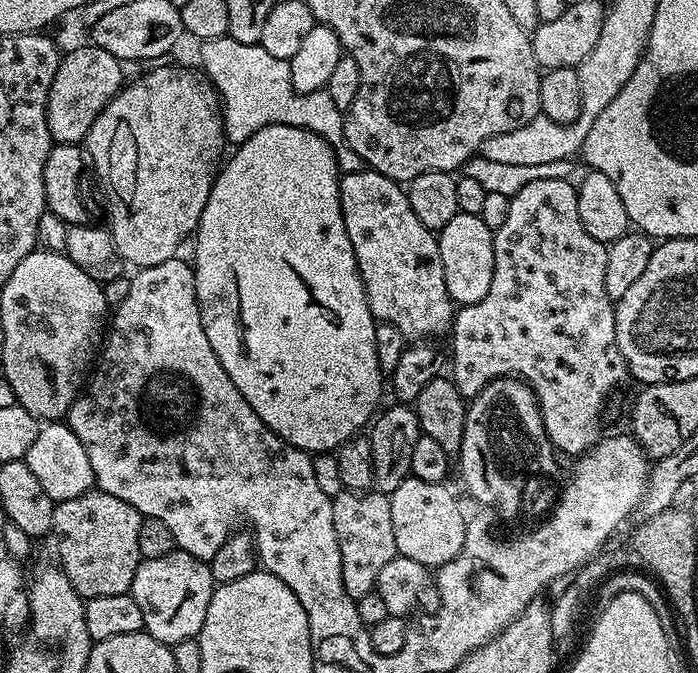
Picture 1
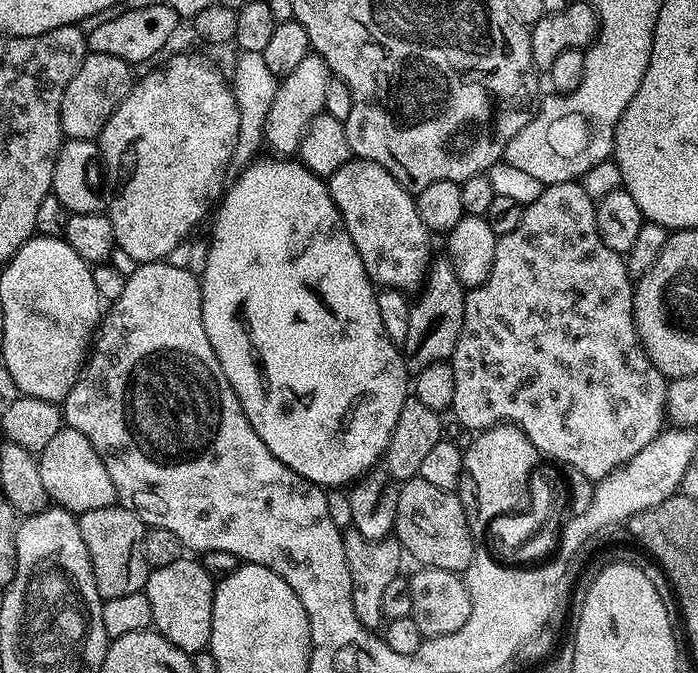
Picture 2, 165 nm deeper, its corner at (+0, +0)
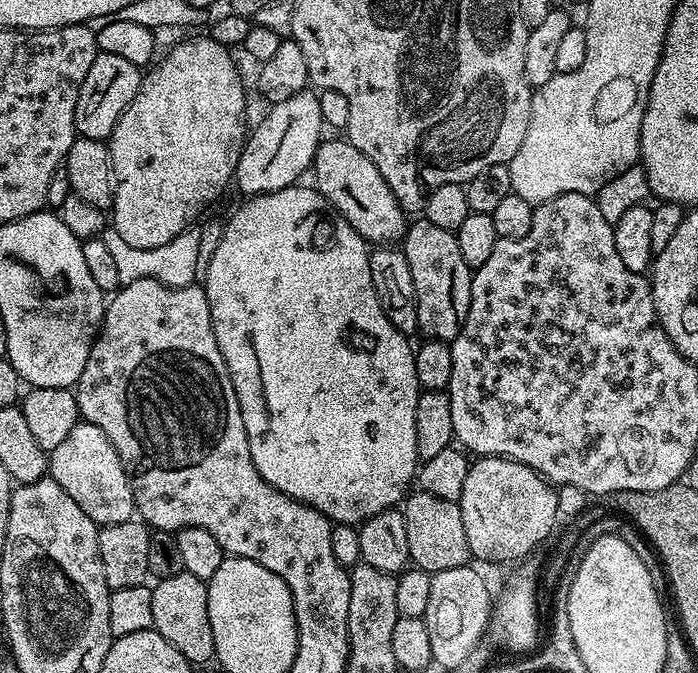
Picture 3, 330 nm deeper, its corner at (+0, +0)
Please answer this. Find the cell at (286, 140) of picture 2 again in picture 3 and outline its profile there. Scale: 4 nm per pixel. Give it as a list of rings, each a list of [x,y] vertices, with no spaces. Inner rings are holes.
[[[312,90],[294,94],[294,98],[286,98],[286,102],[273,104],[267,110],[260,125],[247,133],[234,173],[235,187],[240,187],[248,198],[293,187],[299,181],[296,179],[313,167],[322,143],[320,131],[326,128],[322,110],[318,110],[318,95]]]

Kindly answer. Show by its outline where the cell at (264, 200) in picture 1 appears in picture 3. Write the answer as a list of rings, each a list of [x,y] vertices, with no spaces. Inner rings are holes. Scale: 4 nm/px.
[[[300,187],[283,188],[243,201],[245,204],[224,224],[218,248],[214,250],[208,267],[203,269],[202,287],[210,306],[214,338],[218,342],[218,350],[222,350],[222,358],[236,391],[242,422],[248,435],[250,458],[258,474],[282,494],[299,504],[308,504],[315,512],[321,512],[333,525],[359,526],[388,508],[396,508],[409,495],[418,476],[416,411],[422,389],[414,370],[416,354],[414,344],[408,341],[411,339],[398,331],[390,318],[386,318],[382,302],[378,302],[374,278],[370,278],[370,248],[364,237],[354,230],[354,226],[350,226],[350,222],[346,222],[346,218],[340,216],[315,187]]]

